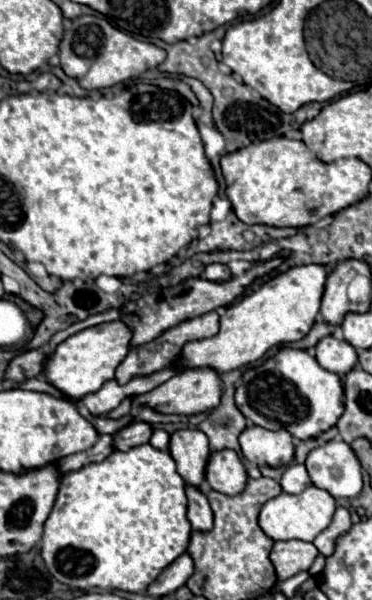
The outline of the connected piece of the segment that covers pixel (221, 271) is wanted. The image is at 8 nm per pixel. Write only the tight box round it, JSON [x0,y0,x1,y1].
[203,264,231,282]

